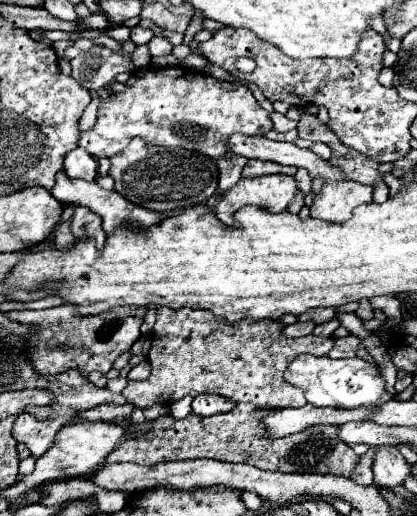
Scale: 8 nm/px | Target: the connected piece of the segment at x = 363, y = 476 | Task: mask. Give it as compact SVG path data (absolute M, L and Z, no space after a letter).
M378 446L378 448L370 448L360 460L360 464L358 464L358 468L354 470L354 474L352 474L352 480L354 482L358 482L358 484L362 484L362 486L370 486L372 482L374 482L374 478L372 478L372 464L374 464L374 458L376 458L376 450L380 450L382 446Z

